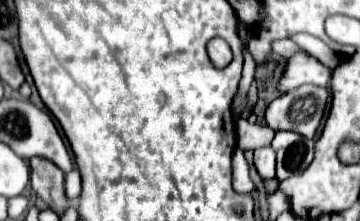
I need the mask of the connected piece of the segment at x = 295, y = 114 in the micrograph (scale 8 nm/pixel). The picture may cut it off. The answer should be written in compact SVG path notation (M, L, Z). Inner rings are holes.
M305 84L289 94L275 98L265 112L267 126L273 130L293 130L313 138L325 112L329 92L321 86Z

